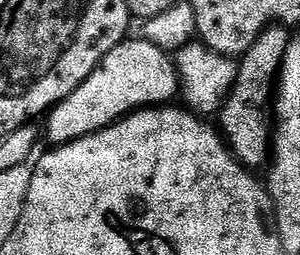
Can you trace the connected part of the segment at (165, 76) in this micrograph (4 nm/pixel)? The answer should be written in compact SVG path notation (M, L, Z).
M144 39L137 40L121 41L115 49L108 51L108 55L104 55L102 62L92 71L92 75L88 75L88 79L84 79L84 83L80 83L80 87L76 87L76 91L72 91L72 95L68 95L59 105L55 105L53 109L49 110L48 116L45 118L47 121L46 131L44 127L44 137L45 140L47 137L51 141L49 143L51 146L67 145L76 139L87 137L101 129L107 129L109 125L116 124L120 118L134 113L137 109L164 105L173 102L175 100L173 97L179 96L178 67L174 64L173 56Z

